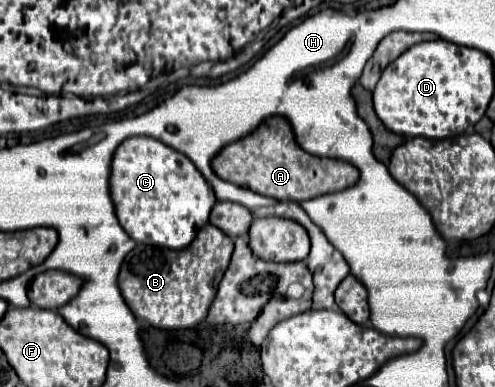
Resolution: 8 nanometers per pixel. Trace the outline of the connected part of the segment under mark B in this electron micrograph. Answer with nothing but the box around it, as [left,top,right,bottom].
[119,223,233,331]

